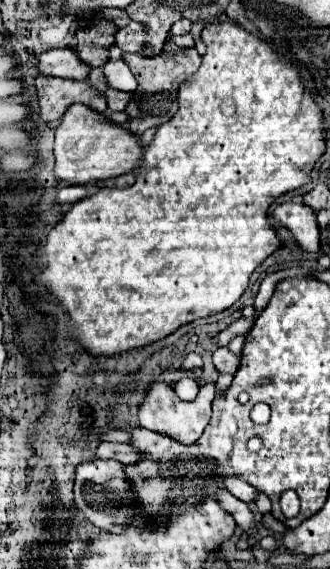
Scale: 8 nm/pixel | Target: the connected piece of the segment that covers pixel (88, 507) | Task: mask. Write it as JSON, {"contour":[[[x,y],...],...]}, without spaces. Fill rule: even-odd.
{"contour":[[[92,459],[88,463],[78,465],[76,481],[74,481],[74,505],[86,519],[98,527],[112,533],[120,533],[124,525],[132,523],[136,527],[142,525],[140,511],[134,509],[134,493],[128,487],[126,475],[122,471],[122,463],[114,459]]]}

